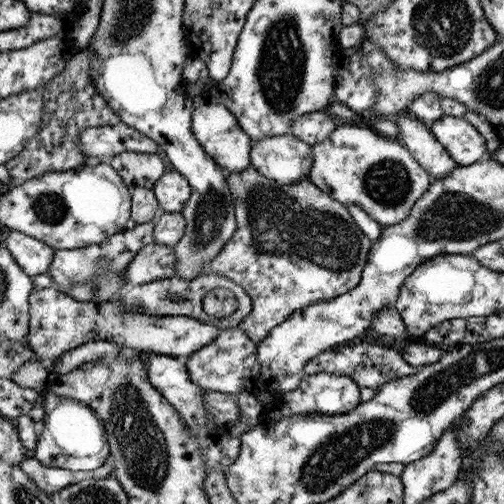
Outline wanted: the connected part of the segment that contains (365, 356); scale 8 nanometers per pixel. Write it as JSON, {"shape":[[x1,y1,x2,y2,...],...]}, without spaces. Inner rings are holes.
{"shape":[[364,342,353,346,347,345,340,350,335,350,335,352,332,352,331,349,323,351,318,356,307,361,302,372,304,376,311,376,314,373,348,376,350,380,353,380,359,386,359,389,371,388,377,390,386,382,418,373,418,369,406,364,400,354,393,351,393,349]]}

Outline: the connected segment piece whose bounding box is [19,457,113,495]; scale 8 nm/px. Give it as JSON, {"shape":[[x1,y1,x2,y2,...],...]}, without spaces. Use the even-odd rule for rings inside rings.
{"shape":[[31,457,19,461,19,467,42,492,50,495,58,492,61,488,66,488,71,484,76,484,76,482,81,482,81,480,91,477,109,478,113,464,110,463,110,457,107,457,105,462,96,471,72,471,65,470,64,468,41,466,37,460]]}

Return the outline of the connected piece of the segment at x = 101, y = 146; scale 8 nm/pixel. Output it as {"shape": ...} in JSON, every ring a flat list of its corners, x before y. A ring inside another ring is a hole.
{"shape":[[119,122,113,126,87,127,79,133,79,153,90,161,107,160,121,152,153,154,157,145,153,139]]}

